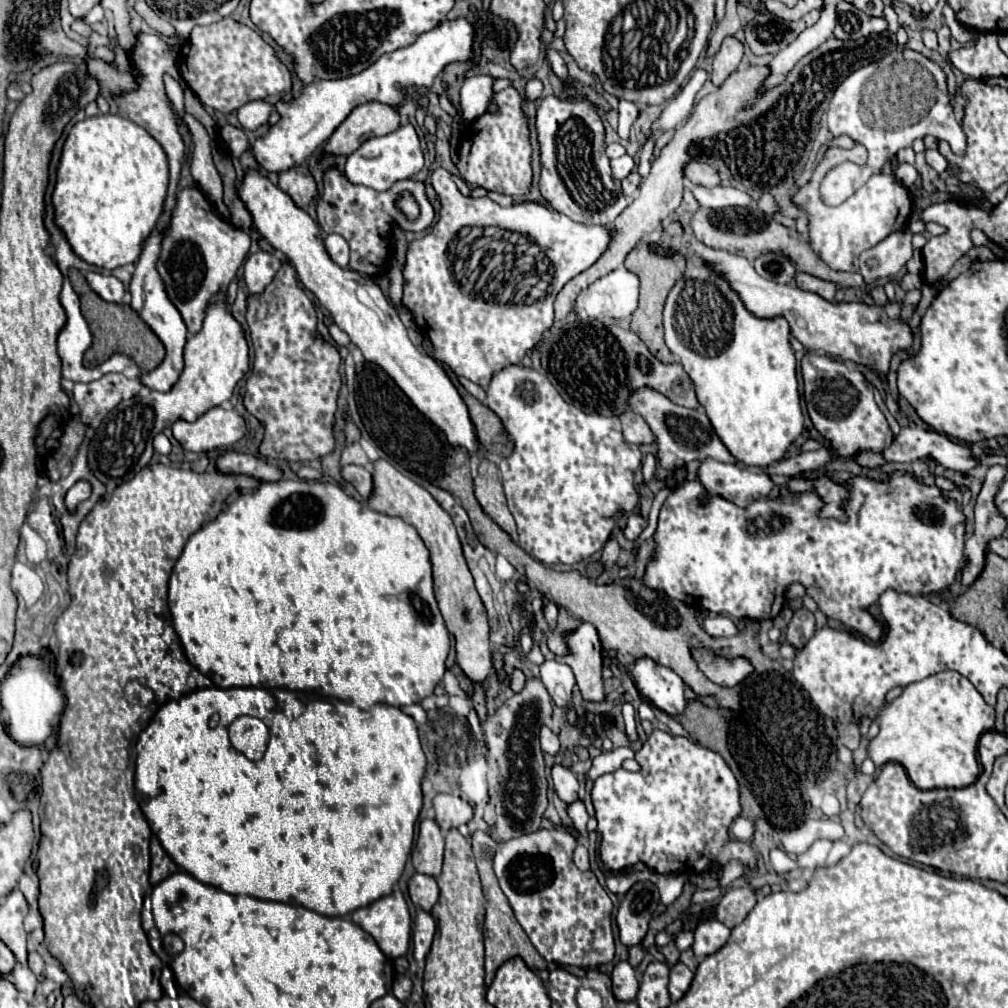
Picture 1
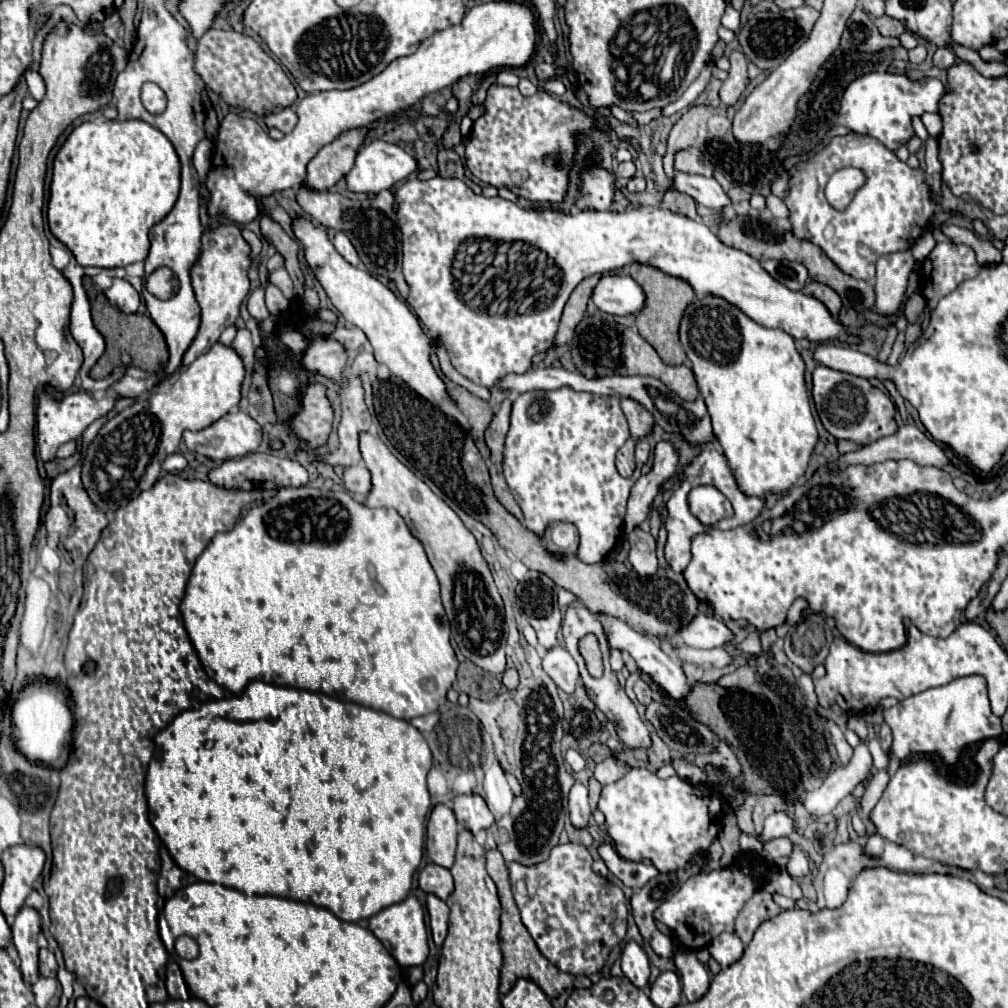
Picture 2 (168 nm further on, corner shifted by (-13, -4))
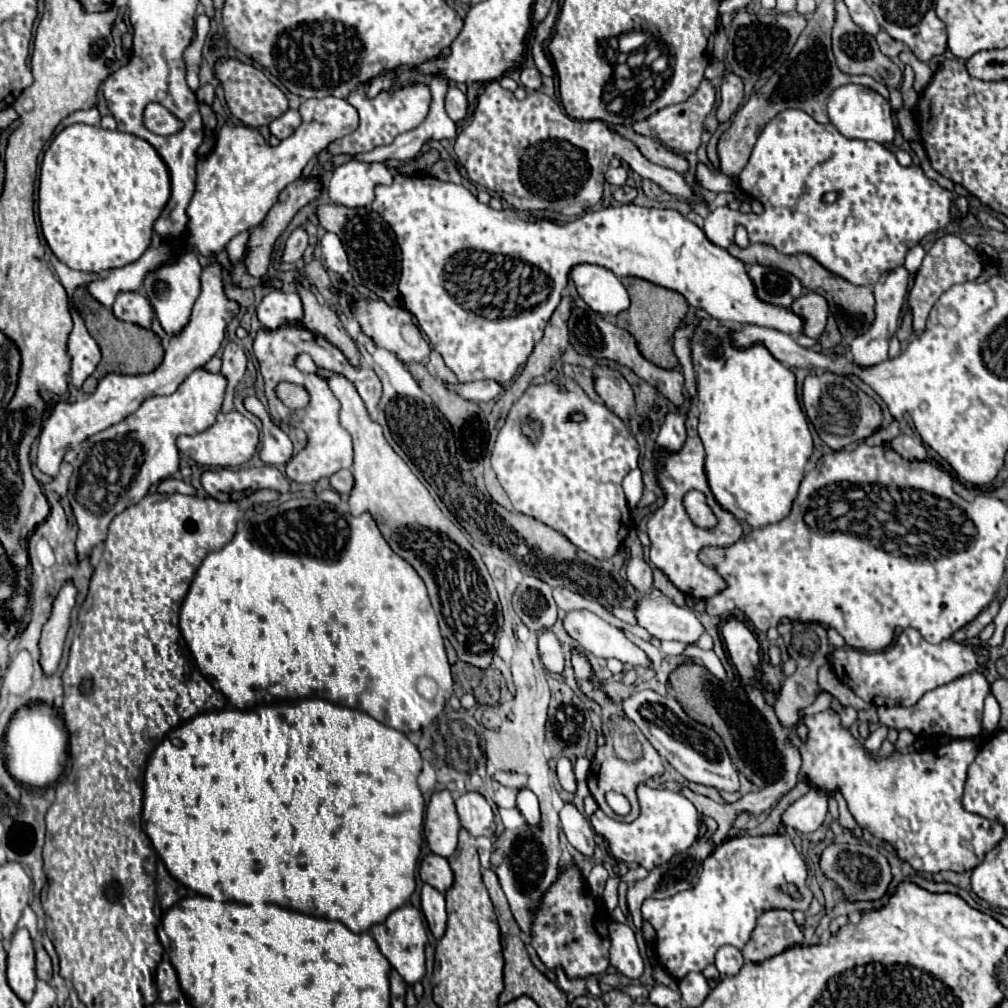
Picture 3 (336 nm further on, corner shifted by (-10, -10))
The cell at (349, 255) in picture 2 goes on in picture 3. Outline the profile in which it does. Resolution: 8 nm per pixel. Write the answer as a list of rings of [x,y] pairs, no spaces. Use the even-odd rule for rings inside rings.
[[[325,233],[325,237],[321,239],[321,253],[329,271],[337,275],[345,275],[349,271],[347,253],[343,249],[341,239],[335,233]]]

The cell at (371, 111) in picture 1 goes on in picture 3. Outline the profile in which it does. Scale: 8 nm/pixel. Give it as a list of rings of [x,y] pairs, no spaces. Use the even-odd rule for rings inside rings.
[[[297,179],[295,183],[287,185],[279,199],[277,199],[277,205],[273,205],[269,209],[269,213],[265,215],[265,219],[255,227],[251,229],[251,237],[249,237],[249,251],[247,251],[247,257],[245,257],[245,271],[251,275],[251,277],[265,277],[267,275],[267,267],[271,263],[271,253],[273,253],[273,247],[275,247],[275,241],[281,237],[281,233],[287,229],[287,225],[291,223],[291,219],[297,215],[297,211],[301,207],[305,207],[307,203],[311,203],[313,199],[317,199],[317,193],[321,189],[321,183],[319,181],[309,181],[309,179]]]

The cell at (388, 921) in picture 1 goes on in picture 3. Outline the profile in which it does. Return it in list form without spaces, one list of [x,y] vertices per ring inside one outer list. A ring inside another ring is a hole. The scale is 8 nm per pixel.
[[[403,905],[401,909],[393,911],[387,917],[387,921],[383,921],[379,925],[373,925],[371,935],[377,941],[381,953],[389,959],[389,963],[397,969],[397,973],[409,985],[417,983],[425,975],[425,941],[427,941],[427,933],[425,933],[425,927],[423,927],[421,913],[413,905]]]

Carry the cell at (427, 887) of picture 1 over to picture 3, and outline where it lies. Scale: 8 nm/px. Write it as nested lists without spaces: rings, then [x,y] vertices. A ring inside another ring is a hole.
[[[429,853],[421,861],[419,875],[425,883],[433,885],[441,893],[445,893],[453,885],[453,871],[451,871],[447,859],[441,857],[441,855],[435,855],[435,853]]]

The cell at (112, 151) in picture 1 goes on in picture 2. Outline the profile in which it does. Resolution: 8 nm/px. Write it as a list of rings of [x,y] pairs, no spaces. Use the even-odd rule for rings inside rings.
[[[92,121],[78,125],[54,159],[48,223],[82,267],[126,267],[144,261],[150,249],[148,233],[174,207],[180,191],[180,159],[170,139],[146,121]]]

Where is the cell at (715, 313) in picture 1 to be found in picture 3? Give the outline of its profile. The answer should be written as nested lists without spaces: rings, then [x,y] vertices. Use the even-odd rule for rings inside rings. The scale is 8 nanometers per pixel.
[[[703,311],[695,313],[705,317],[697,327],[697,333],[691,337],[691,355],[697,373],[697,431],[705,447],[705,475],[709,489],[717,503],[739,523],[747,523],[753,529],[779,523],[791,513],[791,505],[803,479],[805,463],[813,453],[813,439],[807,417],[803,415],[797,401],[795,375],[763,345],[753,345],[743,351],[733,349],[729,341],[729,327],[721,325],[717,319],[709,319]]]

